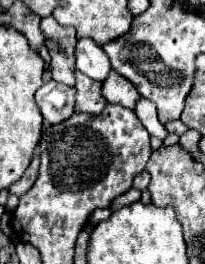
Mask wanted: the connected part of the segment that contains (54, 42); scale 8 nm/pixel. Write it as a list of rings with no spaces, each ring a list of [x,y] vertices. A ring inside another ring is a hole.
[[[46,17],[40,23],[46,35],[46,47],[52,57],[52,79],[62,85],[74,85],[74,43],[76,31],[62,27],[54,17]]]

